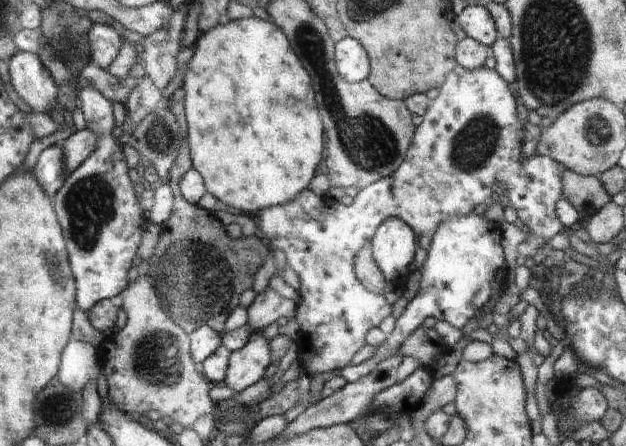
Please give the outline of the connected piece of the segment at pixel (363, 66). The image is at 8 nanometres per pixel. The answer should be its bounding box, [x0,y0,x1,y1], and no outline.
[335,38,372,82]

